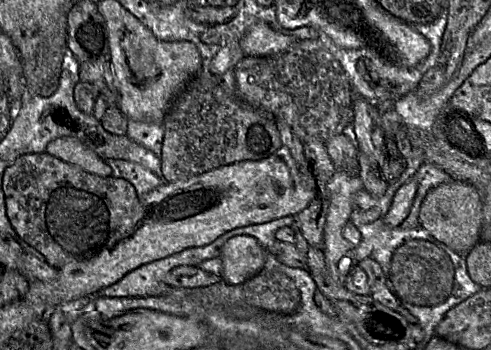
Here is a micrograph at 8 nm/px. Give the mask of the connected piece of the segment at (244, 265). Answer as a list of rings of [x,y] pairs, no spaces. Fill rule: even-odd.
[[[249,235],[229,238],[222,246],[222,281],[231,285],[244,284],[263,270],[267,248]]]

